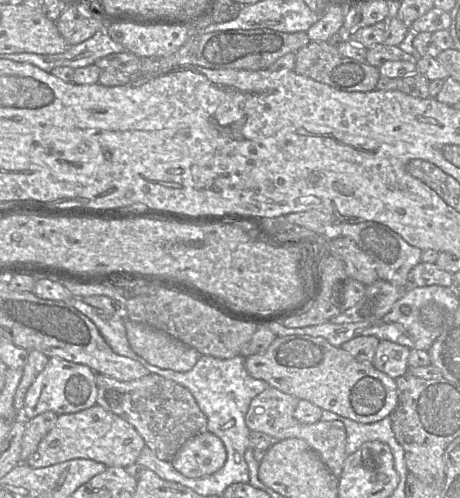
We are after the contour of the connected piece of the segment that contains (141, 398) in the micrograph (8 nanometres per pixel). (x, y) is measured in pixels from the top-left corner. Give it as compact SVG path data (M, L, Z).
M149 373L140 379L123 382L96 374L96 385L96 404L130 423L160 460L171 462L189 439L208 431L207 417L192 393L162 376Z

